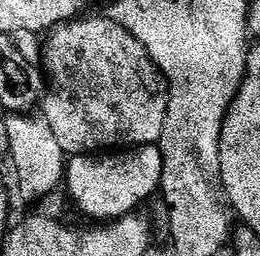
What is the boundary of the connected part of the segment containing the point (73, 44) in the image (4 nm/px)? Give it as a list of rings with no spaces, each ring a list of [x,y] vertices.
[[[78,17],[62,23],[46,38],[50,39],[45,43],[45,67],[43,63],[43,71],[47,76],[47,90],[43,95],[44,122],[48,123],[51,133],[55,133],[59,145],[69,157],[101,153],[106,149],[160,144],[169,108],[165,76],[145,46],[130,31],[123,29],[123,25],[108,17],[85,18]]]

